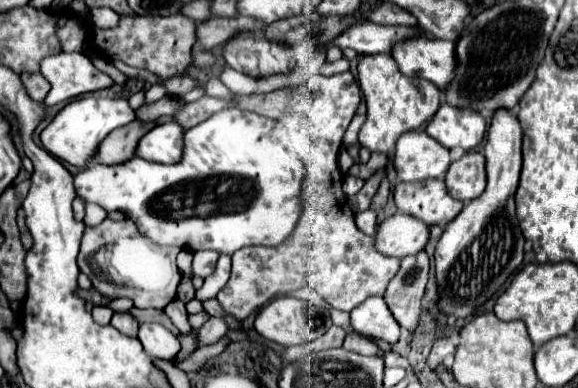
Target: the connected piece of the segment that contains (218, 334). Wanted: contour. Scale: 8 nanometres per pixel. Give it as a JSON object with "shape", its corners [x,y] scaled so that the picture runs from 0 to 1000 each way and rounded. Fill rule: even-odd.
{"shape":[[[362,820],[362,825],[344,845],[344,856],[341,856],[341,897],[372,887],[372,881],[382,876],[389,861],[393,861],[393,835],[386,835],[386,825]]]}

